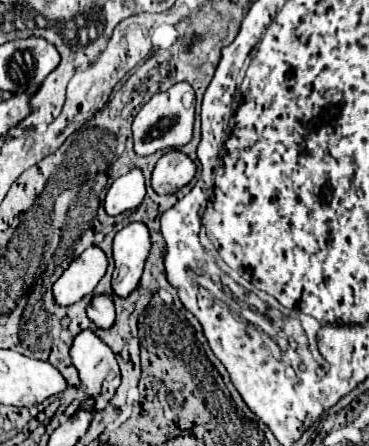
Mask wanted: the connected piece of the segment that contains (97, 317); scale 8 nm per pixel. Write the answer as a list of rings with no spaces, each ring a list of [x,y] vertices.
[[[96,294],[92,298],[92,302],[88,304],[86,312],[88,312],[88,318],[92,320],[92,324],[98,328],[110,328],[110,324],[114,324],[114,316],[116,316],[114,300],[106,294]]]

